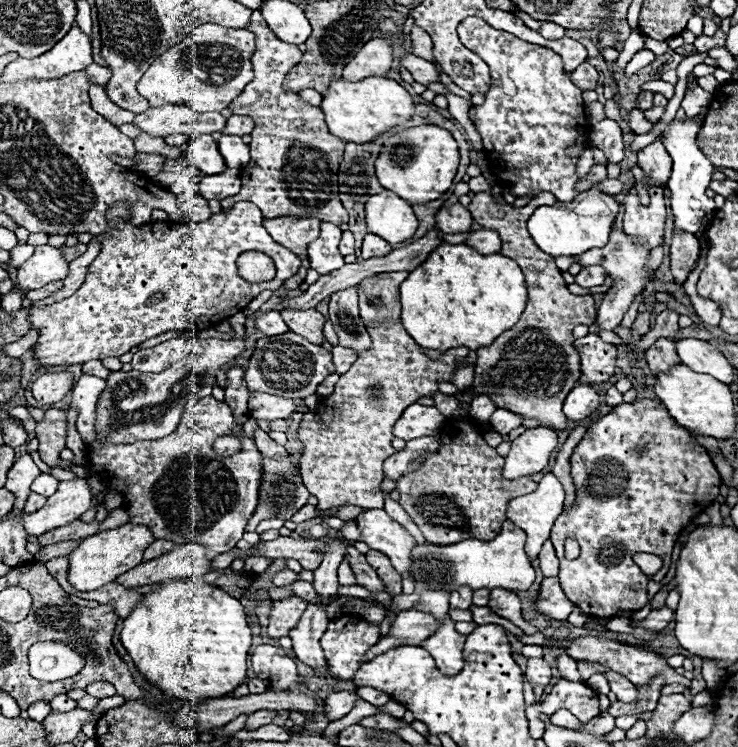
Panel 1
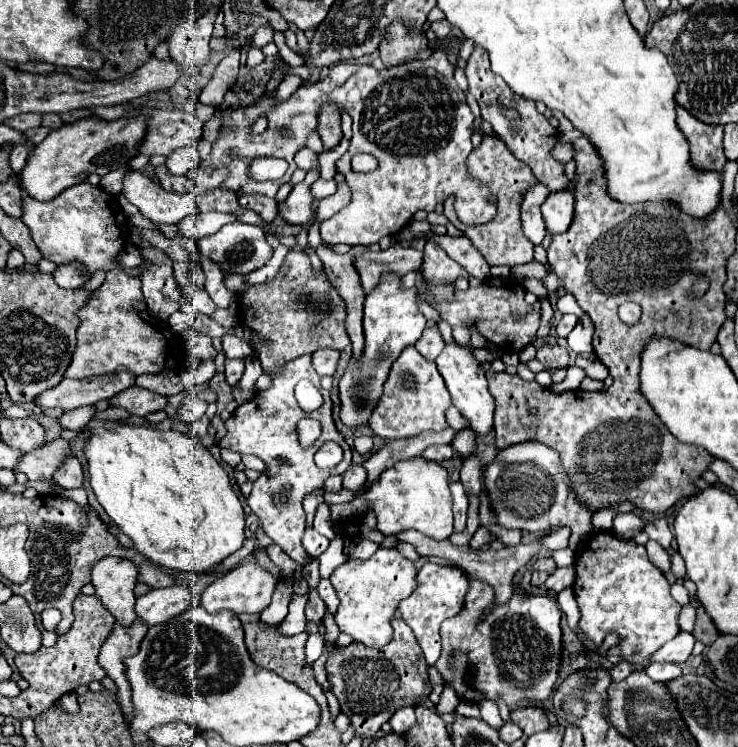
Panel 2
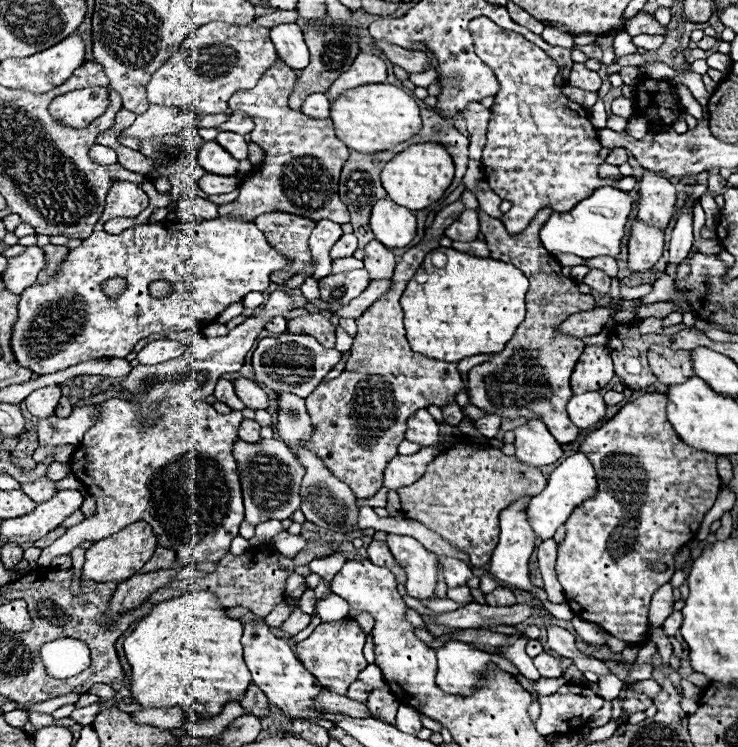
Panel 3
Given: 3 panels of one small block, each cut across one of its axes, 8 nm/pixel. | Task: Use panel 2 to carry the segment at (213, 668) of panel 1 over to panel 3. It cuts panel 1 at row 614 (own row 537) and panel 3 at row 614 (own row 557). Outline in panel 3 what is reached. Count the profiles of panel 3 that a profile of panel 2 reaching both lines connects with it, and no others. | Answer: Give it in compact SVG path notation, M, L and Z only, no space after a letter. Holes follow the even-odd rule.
M192 590L188 594L158 602L142 620L136 622L134 630L122 644L132 666L130 692L134 694L136 702L146 708L180 704L190 716L214 718L222 712L224 704L230 700L240 700L252 682L250 670L242 658L240 638L242 622L230 618L212 592Z

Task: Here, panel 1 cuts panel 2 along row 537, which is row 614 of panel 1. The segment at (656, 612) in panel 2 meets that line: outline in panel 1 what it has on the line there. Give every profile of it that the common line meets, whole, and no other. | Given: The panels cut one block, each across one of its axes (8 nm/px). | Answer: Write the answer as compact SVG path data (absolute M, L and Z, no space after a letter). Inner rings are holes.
M638 400L638 402L634 402L634 404L620 404L620 406L612 408L606 416L600 418L600 422L592 424L592 426L586 430L586 436L582 438L582 442L574 448L574 452L572 452L572 456L570 456L570 476L572 476L572 482L574 482L574 488L576 488L576 500L574 500L574 504L570 506L570 510L562 512L562 514L556 518L554 528L552 528L552 534L550 534L550 540L552 540L554 548L556 548L558 558L560 558L560 572L558 572L558 578L560 578L560 584L562 584L562 588L564 588L566 596L568 596L576 606L580 606L584 614L588 614L588 616L592 616L592 618L614 618L614 616L618 616L618 612L622 612L622 610L640 610L640 608L644 608L644 604L650 600L650 598L648 598L648 584L652 584L652 582L654 582L654 584L662 584L662 580L664 580L666 574L668 574L668 568L670 568L670 564L672 564L672 548L674 548L674 544L676 544L676 540L678 540L678 532L680 532L696 514L704 512L704 508L710 506L710 502L718 496L720 476L718 476L718 472L716 472L716 468L714 468L714 464L712 464L712 460L710 460L708 450L706 450L704 446L700 446L700 444L688 434L686 428L678 426L678 424L668 416L668 410L666 410L662 404L658 404L658 402L654 402L654 400ZM566 538L574 538L574 540L580 544L580 556L578 556L576 560L568 560L568 558L564 556L564 540L566 540ZM640 552L648 552L648 554L660 556L662 562L664 562L662 568L660 568L656 574L646 576L646 574L638 568L638 564L632 560L632 556L634 556L634 554L640 554Z

